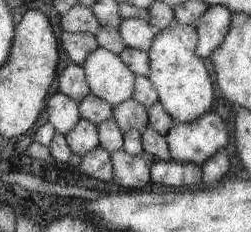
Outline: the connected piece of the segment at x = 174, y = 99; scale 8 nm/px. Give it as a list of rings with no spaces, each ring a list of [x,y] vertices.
[[[171,21],[169,27],[154,35],[151,47],[146,51],[149,58],[150,72],[148,79],[155,86],[158,102],[163,109],[178,123],[197,120],[199,116],[211,111],[213,103],[213,79],[203,59],[195,53],[198,45],[198,32],[193,25]]]

